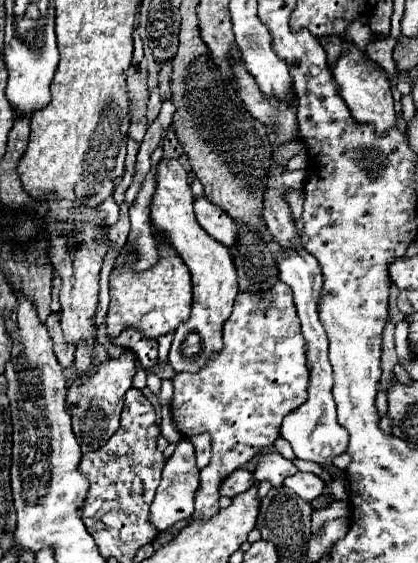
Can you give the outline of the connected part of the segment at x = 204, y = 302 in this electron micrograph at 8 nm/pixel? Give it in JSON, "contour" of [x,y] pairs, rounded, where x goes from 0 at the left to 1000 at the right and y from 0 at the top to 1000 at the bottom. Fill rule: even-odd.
{"contour":[[[385,281],[376,291],[371,306],[371,345],[361,348],[361,366],[356,366],[356,384],[361,398],[371,405],[371,416],[395,426],[423,455],[443,465],[443,472],[457,483],[462,497],[462,547],[457,561],[443,575],[433,575],[419,586],[409,625],[404,625],[404,647],[414,650],[419,661],[447,657],[447,661],[471,661],[486,654],[490,639],[529,618],[529,583],[538,568],[548,565],[557,551],[557,536],[572,522],[572,504],[567,504],[567,480],[557,469],[557,455],[548,451],[548,440],[533,437],[529,430],[510,426],[471,394],[467,377],[462,377],[462,341],[452,327],[452,309],[447,302],[428,291],[423,281]],[[452,590],[471,590],[481,597],[481,625],[467,632],[443,632],[438,625],[438,607]]]}

